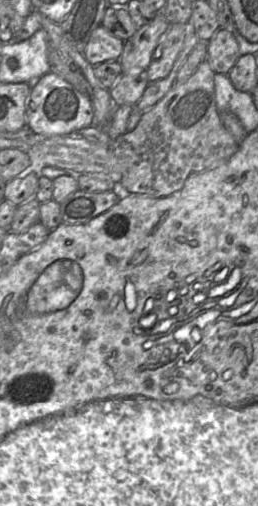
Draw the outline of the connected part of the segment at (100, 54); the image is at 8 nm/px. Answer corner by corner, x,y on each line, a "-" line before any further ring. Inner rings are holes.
100,25
93,31
83,54
93,66
107,61
116,61
120,59
124,43
122,39

